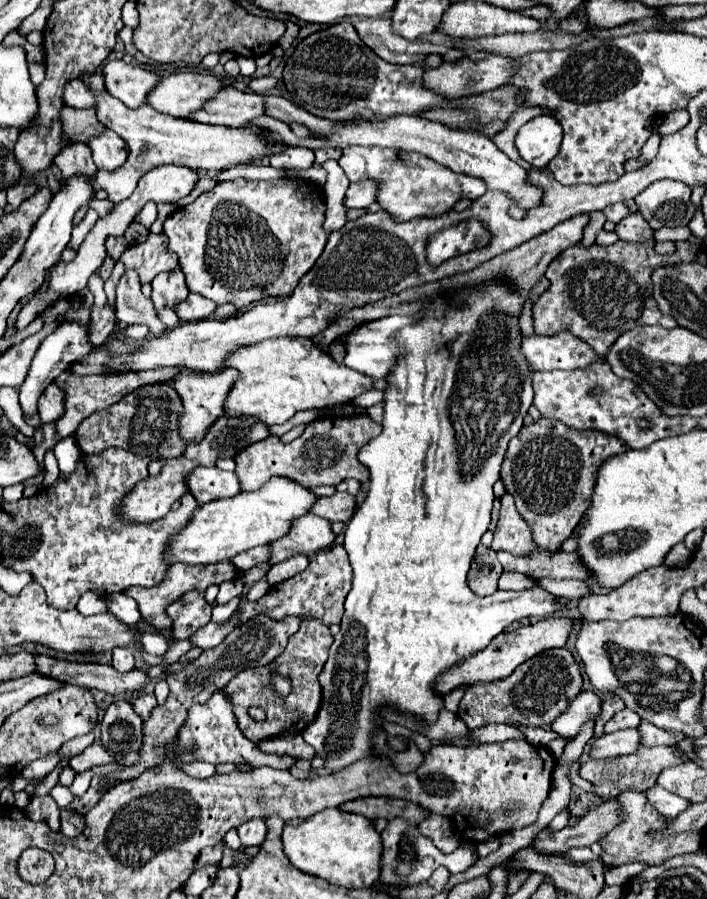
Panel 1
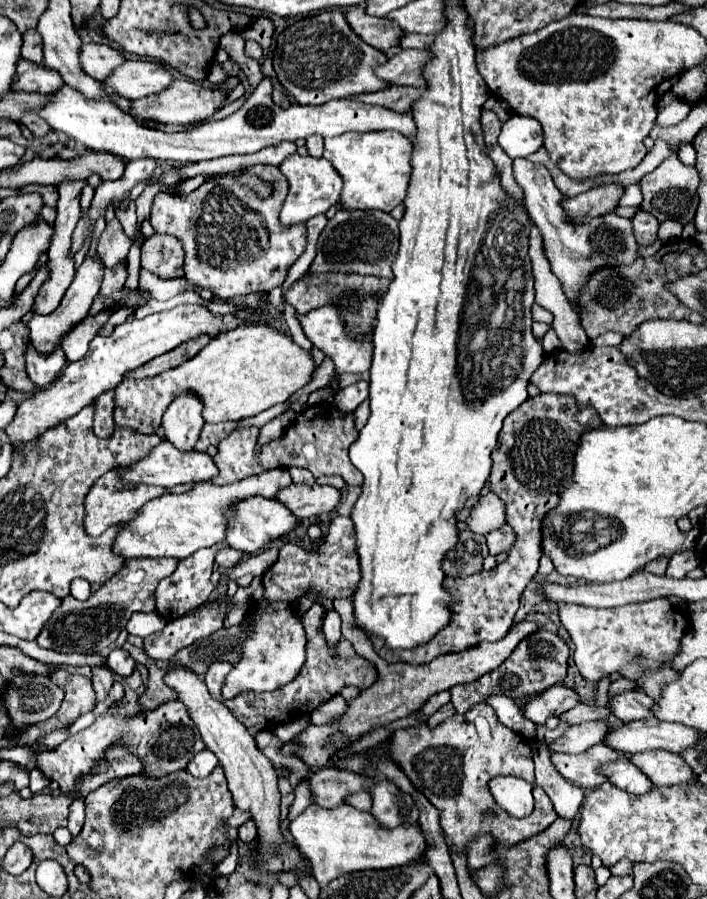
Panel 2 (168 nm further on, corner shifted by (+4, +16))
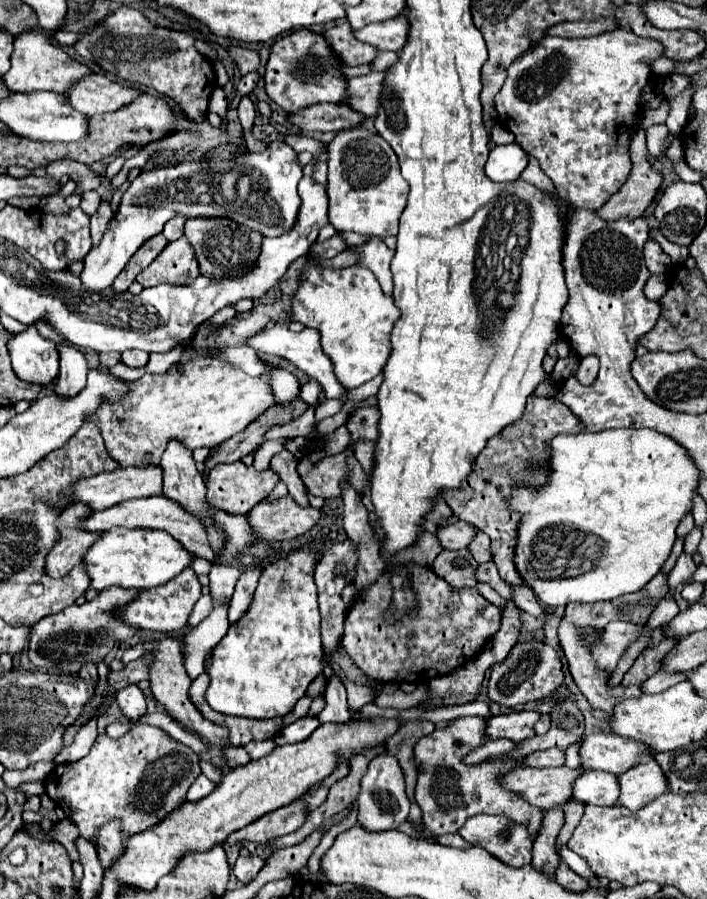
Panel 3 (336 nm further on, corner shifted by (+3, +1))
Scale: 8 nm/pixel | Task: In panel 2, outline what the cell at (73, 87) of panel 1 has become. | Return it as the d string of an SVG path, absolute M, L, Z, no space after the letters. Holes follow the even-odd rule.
M18 60L16 74L14 74L14 92L38 92L38 94L52 94L64 84L60 72L54 72L46 66L36 66L28 60Z

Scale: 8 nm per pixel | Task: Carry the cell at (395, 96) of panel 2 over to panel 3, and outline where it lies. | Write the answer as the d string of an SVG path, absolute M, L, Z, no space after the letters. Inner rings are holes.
M319 103L315 107L309 107L307 111L291 115L291 123L303 133L339 133L363 125L367 119L369 117L355 111L353 107L347 107L345 103Z

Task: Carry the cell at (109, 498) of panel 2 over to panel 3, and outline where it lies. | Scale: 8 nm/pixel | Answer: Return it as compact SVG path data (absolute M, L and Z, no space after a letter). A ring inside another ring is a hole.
M71 503L63 517L59 517L59 533L61 539L53 547L51 555L47 555L47 573L51 577L63 577L71 567L75 567L83 555L89 551L91 543L103 535L101 531L85 531L83 523L91 515L91 507L87 503Z

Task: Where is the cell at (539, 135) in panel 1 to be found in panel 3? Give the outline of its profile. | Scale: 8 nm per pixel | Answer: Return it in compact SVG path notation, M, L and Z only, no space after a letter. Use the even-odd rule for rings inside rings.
M509 143L509 145L495 145L489 153L489 161L485 165L487 177L499 183L515 181L521 177L529 163L527 151L519 143Z

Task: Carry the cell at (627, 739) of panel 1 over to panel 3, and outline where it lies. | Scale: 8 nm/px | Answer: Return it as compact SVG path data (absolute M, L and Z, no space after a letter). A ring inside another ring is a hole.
M545 749L545 751L535 751L527 755L527 765L529 767L561 767L565 765L565 751L561 749Z

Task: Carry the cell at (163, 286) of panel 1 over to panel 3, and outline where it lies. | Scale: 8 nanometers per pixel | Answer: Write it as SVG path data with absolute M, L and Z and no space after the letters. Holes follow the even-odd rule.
M181 237L177 241L171 241L157 255L157 259L137 275L137 281L143 287L155 287L161 283L187 285L193 283L197 277L199 265L195 261L191 245L187 243L187 239Z

